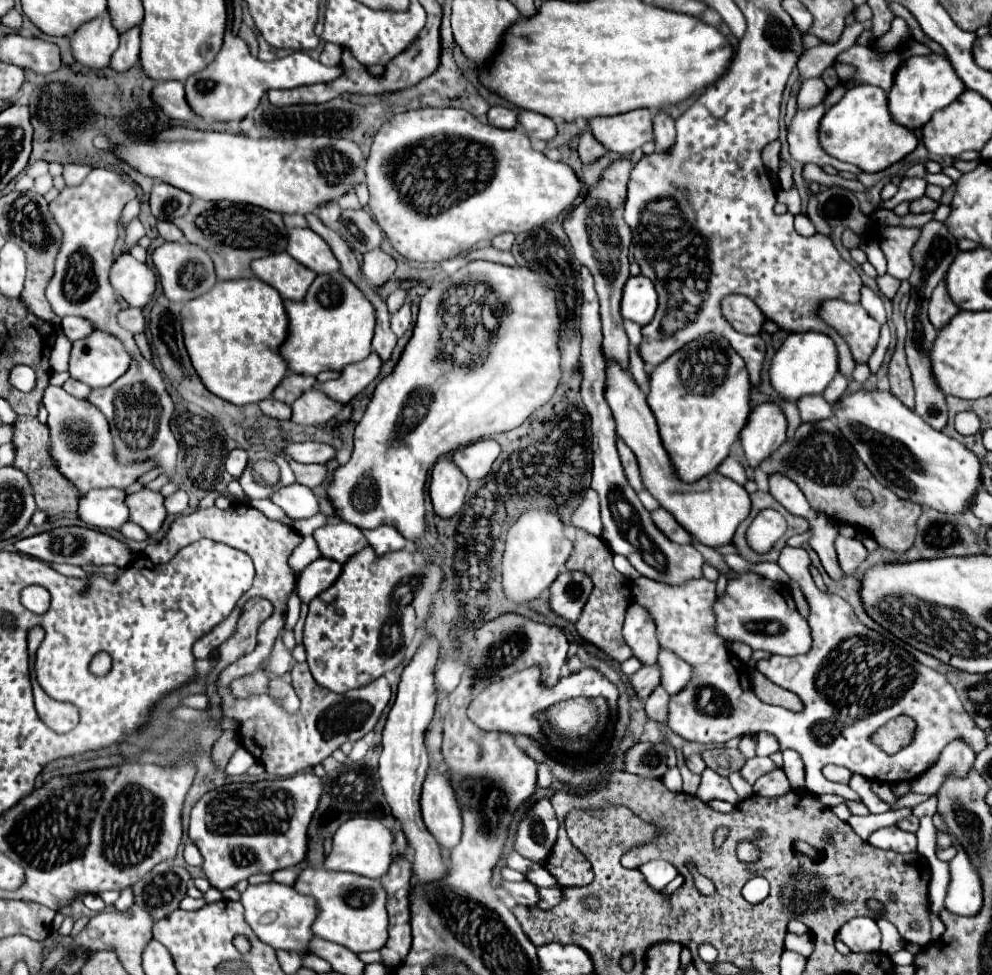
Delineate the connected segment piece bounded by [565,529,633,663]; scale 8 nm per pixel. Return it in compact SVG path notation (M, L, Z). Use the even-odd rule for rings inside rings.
M575 529L569 539L573 541L573 553L571 553L569 561L565 563L567 571L581 571L581 573L589 575L591 581L593 581L593 591L591 591L591 595L589 595L585 607L583 607L579 621L575 623L575 631L583 641L605 651L613 661L623 663L625 659L629 659L633 655L631 649L625 645L623 635L621 635L625 609L631 603L629 581L613 567L611 551L599 537L593 537L593 535L585 533L583 529Z

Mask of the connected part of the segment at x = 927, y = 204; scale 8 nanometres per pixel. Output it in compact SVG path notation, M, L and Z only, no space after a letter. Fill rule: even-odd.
M923 195L923 197L909 203L909 213L931 213L931 211L937 209L937 205L939 205L937 201Z

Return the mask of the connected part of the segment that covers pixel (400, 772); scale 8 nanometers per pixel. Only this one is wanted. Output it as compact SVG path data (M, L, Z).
M427 637L423 639L411 663L405 667L399 689L397 689L397 699L389 711L387 725L383 729L383 753L379 759L379 777L381 777L385 799L391 807L395 821L401 825L405 833L409 847L413 847L415 851L413 877L417 885L433 883L447 875L447 863L441 855L441 847L433 839L433 835L427 831L423 817L421 817L421 805L419 805L421 787L423 787L423 781L429 769L427 751L425 751L425 731L433 719L433 709L437 701L435 683L433 683L433 669L437 663L437 653L439 653L437 639Z

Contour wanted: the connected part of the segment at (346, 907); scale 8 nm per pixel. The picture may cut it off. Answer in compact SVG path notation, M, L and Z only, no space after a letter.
M307 867L299 875L295 889L299 893L311 895L317 899L319 915L313 923L313 933L321 939L333 941L351 949L353 953L361 951L379 951L387 941L387 893L377 879L361 877L355 873L341 873L329 869Z

